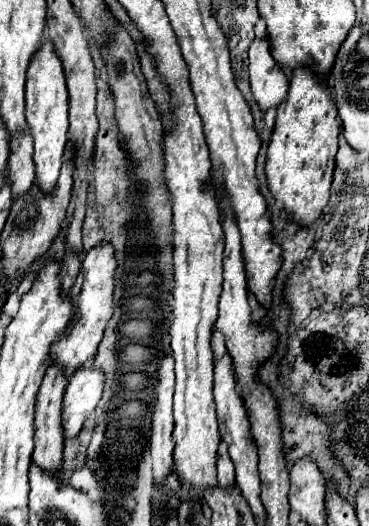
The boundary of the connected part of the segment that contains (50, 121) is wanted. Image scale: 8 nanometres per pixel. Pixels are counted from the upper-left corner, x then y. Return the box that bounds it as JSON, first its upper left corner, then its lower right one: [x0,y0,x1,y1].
[26,40,68,194]

